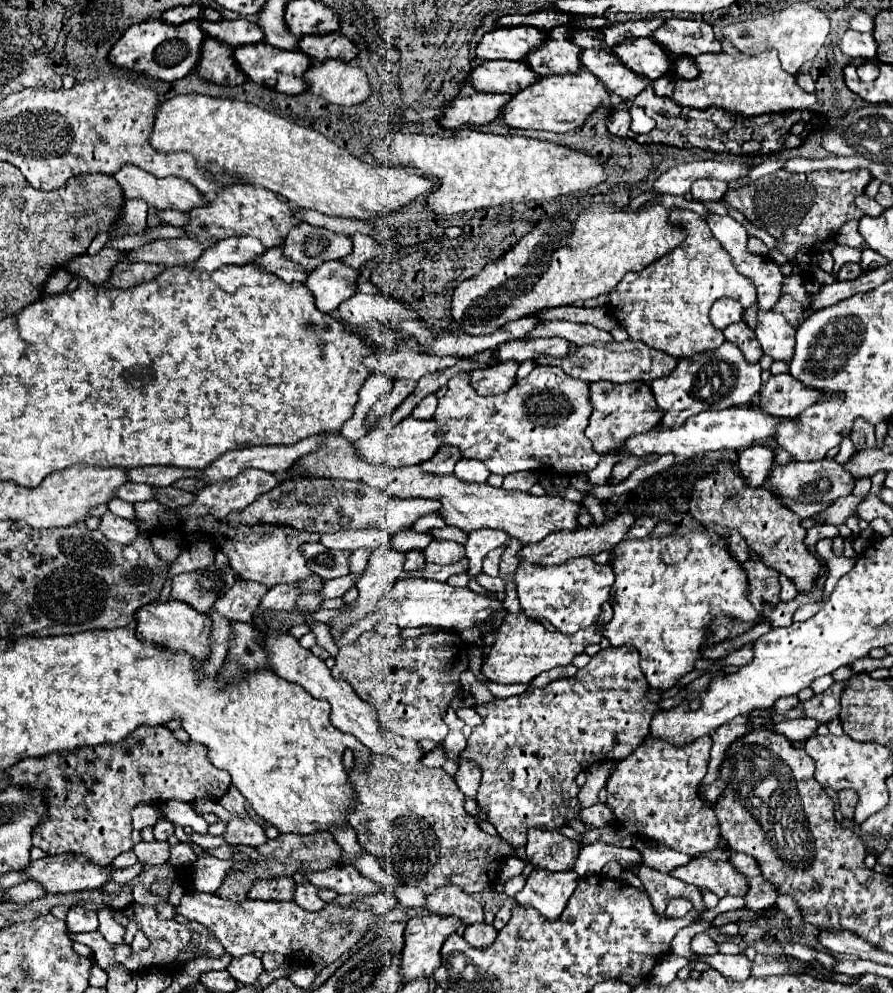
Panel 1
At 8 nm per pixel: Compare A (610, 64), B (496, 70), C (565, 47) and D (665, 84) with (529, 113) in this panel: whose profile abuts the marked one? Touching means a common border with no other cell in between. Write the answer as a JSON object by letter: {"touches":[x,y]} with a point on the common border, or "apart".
{"A":{"touches":[598,79]},"B":{"touches":[527,86]},"C":{"touches":[561,74]},"D":"apart"}

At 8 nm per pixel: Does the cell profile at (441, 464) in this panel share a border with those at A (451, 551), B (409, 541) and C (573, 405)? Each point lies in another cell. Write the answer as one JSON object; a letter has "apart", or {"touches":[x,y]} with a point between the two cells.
{"A":"apart","B":"apart","C":{"touches":[456,447]}}

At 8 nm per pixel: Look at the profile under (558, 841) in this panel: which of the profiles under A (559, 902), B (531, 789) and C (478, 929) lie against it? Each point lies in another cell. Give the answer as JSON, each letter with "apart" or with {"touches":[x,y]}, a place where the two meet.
{"A":{"touches":[552,870]},"B":{"touches":[537,828]},"C":"apart"}

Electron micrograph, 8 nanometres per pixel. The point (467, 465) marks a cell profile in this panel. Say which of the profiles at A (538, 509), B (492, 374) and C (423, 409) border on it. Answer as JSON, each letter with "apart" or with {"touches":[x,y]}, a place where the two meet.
{"A":{"touches":[465,481]},"B":"apart","C":"apart"}

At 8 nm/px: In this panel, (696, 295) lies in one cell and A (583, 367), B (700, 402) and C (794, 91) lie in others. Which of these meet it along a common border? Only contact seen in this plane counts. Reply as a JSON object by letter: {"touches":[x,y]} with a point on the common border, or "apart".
{"A":{"touches":[654,348]},"B":{"touches":[702,350]},"C":"apart"}

